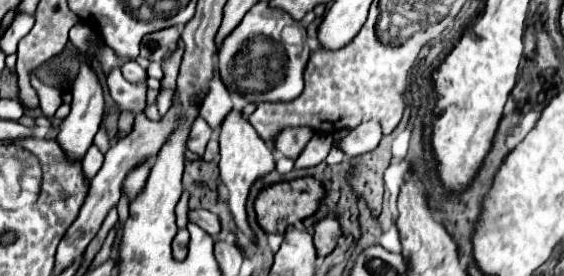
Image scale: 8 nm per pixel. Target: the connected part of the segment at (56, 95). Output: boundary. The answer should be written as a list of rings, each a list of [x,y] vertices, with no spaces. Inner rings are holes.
[[[33,72],[29,74],[30,83],[36,90],[40,102],[40,108],[45,116],[53,118],[62,100],[62,91],[42,82]]]

